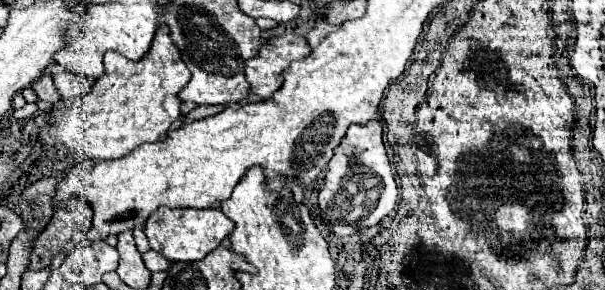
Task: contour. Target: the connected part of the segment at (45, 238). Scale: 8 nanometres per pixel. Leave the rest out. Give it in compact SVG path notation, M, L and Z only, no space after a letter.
M71 198L65 204L55 208L55 214L47 228L39 234L31 252L31 270L43 270L49 266L51 258L69 242L69 238L83 230L91 228L91 206L83 198Z

